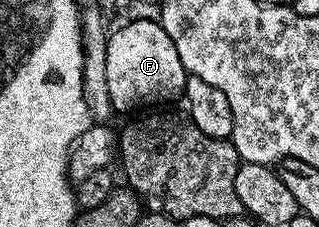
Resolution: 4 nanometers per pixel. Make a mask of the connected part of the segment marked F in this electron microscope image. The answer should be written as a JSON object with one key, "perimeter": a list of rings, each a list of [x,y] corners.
{"perimeter":[[[136,19],[124,22],[123,26],[116,32],[114,30],[107,40],[107,80],[111,104],[118,112],[121,110],[138,112],[143,108],[170,104],[177,94],[179,97],[185,91],[188,77],[184,64],[180,64],[176,44],[172,44],[172,36],[164,32],[161,21]]]}

